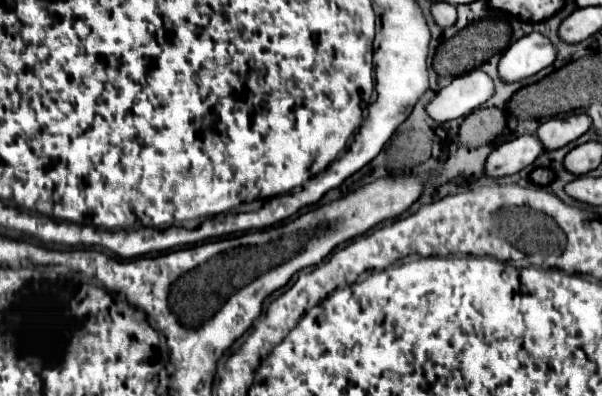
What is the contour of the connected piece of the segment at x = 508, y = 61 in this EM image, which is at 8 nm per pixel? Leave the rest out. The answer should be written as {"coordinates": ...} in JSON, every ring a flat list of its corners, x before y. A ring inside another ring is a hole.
{"coordinates":[[532,32,508,46,498,62,498,76,504,82,520,82,550,66,554,58,556,50,550,40,540,32]]}

